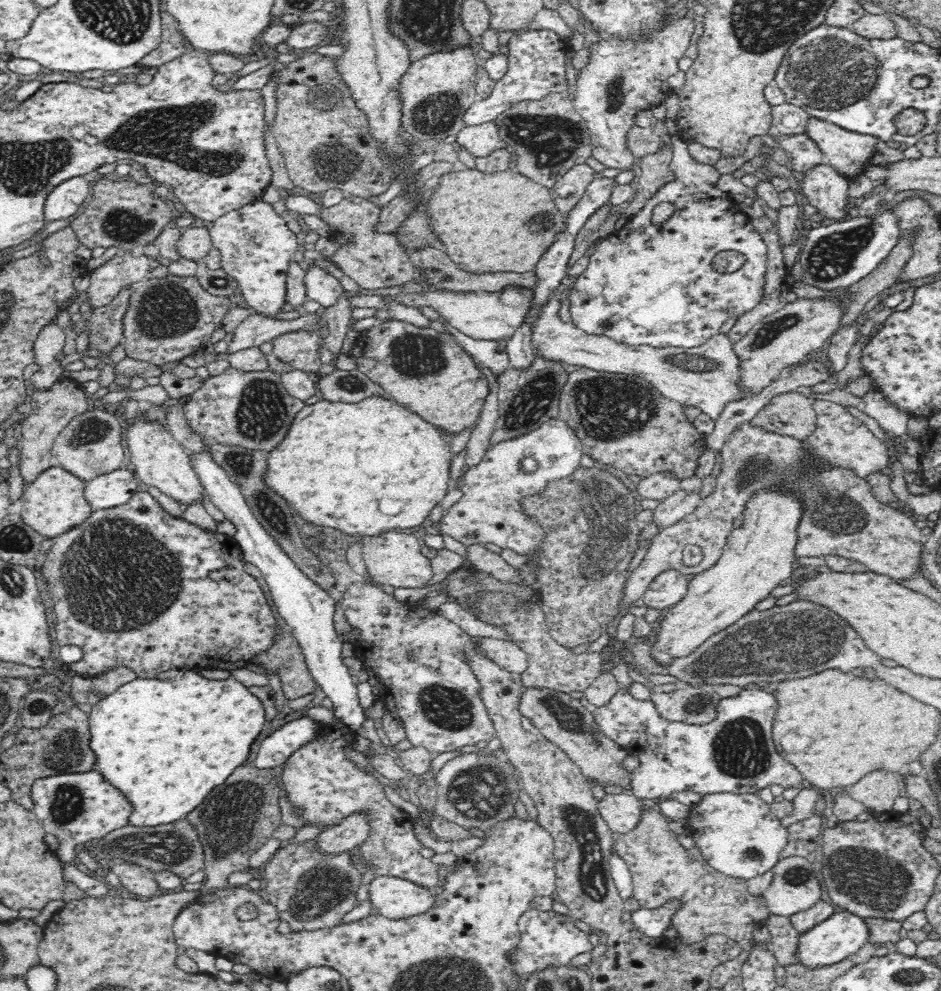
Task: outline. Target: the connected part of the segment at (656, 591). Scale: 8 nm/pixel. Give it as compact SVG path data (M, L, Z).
M670 570L660 574L655 582L652 582L647 592L642 594L641 599L647 608L662 610L670 608L681 602L689 590L688 578L679 571Z

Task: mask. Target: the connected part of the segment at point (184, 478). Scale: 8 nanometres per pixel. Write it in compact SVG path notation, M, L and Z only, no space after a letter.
M136 416L133 424L128 425L124 434L128 444L131 464L134 464L135 476L142 484L150 488L158 488L170 496L172 500L192 506L204 502L204 487L201 485L196 473L193 472L189 455L186 449L173 437L173 434L157 422L145 422L140 416Z

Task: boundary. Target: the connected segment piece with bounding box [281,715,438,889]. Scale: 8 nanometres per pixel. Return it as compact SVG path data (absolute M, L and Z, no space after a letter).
M336 715L332 722L322 722L315 737L303 742L283 764L281 776L286 796L300 808L304 824L308 826L328 828L356 811L368 813L372 819L372 834L364 845L355 850L361 866L364 869L372 866L376 876L392 875L436 889L437 865L420 855L424 846L414 836L411 817L388 801L384 785L376 777L358 768L358 764L346 756L346 750L352 748L357 735Z

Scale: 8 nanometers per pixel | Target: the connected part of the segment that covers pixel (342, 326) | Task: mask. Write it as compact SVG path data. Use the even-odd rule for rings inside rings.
M346 291L336 299L335 303L324 307L323 319L326 321L328 335L324 338L324 347L331 351L334 356L340 354L344 337L349 330L351 300Z

